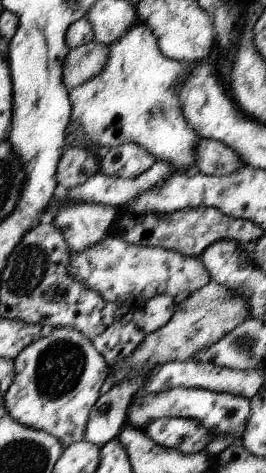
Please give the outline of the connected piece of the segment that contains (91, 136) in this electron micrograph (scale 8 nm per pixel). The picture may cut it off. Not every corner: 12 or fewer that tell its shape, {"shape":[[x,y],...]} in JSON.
{"shape":[[136,23],[69,91],[67,146],[131,142],[178,172],[202,139],[177,91],[199,63]]}

